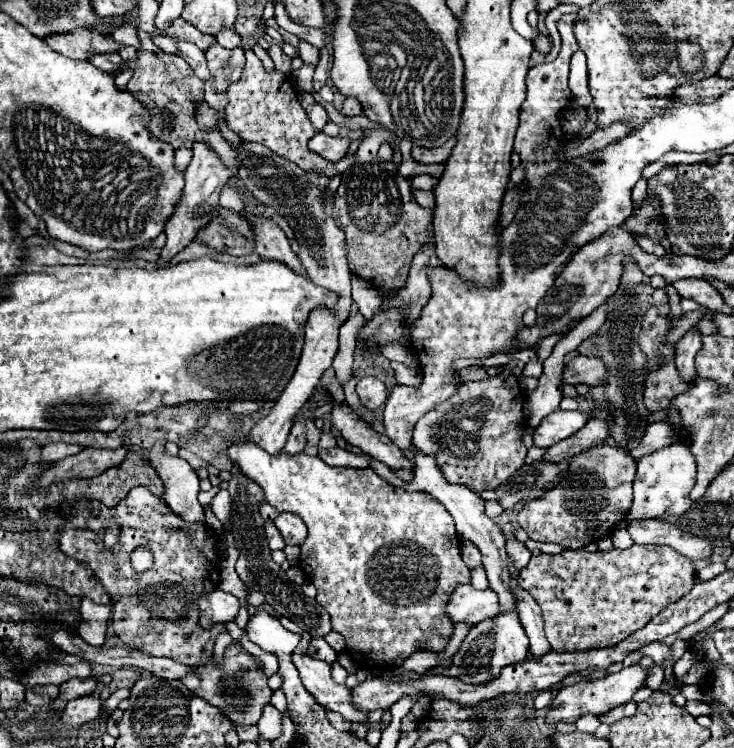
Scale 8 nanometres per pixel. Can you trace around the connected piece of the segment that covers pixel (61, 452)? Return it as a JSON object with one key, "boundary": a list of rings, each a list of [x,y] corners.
{"boundary":[[[52,443],[52,445],[46,445],[40,453],[40,459],[42,463],[54,463],[58,459],[64,459],[68,455],[76,455],[78,451],[82,451],[82,447],[76,447],[76,445],[68,445],[68,443]]]}

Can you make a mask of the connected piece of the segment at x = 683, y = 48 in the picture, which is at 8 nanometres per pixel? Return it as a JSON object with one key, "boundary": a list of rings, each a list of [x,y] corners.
{"boundary":[[[680,43],[678,47],[678,61],[684,71],[694,71],[702,67],[702,51],[694,43]]]}

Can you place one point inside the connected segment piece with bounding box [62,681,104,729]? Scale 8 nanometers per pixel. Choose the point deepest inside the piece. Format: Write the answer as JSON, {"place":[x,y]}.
{"place":[78,711]}

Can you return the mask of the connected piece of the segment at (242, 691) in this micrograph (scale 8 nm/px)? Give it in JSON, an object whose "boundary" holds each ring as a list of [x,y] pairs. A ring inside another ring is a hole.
{"boundary":[[[230,645],[226,649],[226,659],[224,659],[224,665],[218,667],[214,665],[212,661],[208,661],[206,665],[202,667],[194,667],[196,671],[188,677],[182,679],[182,683],[194,691],[196,695],[200,695],[202,699],[206,699],[208,703],[220,707],[232,721],[236,727],[240,725],[252,725],[252,723],[258,723],[260,715],[262,715],[262,707],[270,701],[270,695],[272,695],[272,689],[268,687],[268,679],[266,675],[262,673],[262,669],[256,667],[256,661],[252,659],[252,655],[248,655],[242,645]],[[240,669],[248,669],[250,673],[246,677],[240,677],[238,671]]]}

